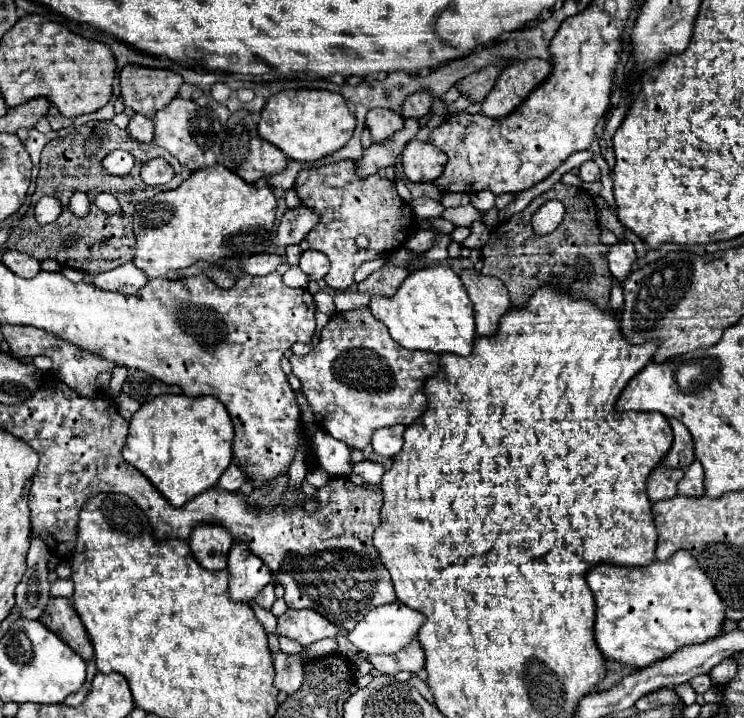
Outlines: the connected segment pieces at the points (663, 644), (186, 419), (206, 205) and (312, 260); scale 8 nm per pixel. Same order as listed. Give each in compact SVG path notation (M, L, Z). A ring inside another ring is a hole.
M679 549L667 561L653 561L645 567L593 565L587 573L587 585L595 595L597 607L595 643L605 659L639 669L679 647L705 643L721 633L723 601L689 551Z
M159 395L129 421L123 457L137 467L173 507L211 489L233 459L233 423L227 409L211 395Z
M221 163L197 169L177 189L137 203L133 217L143 217L143 225L133 225L137 237L133 263L155 279L201 259L219 263L223 257L265 253L275 239L275 209L277 199L265 179L259 179L259 185L247 183Z
M307 249L301 253L299 257L299 267L303 269L303 273L307 273L307 277L311 281L319 281L325 277L327 273L327 267L329 267L329 259L327 255L319 253L319 251L313 251L313 249Z

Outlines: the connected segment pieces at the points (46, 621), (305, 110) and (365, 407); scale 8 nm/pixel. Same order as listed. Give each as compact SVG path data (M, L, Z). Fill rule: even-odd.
M53 597L41 615L41 623L65 641L79 657L85 661L93 659L93 645L69 599Z
M283 89L263 107L257 131L265 141L275 143L289 159L315 161L343 147L351 139L355 123L355 115L347 109L347 101L339 93L327 89Z
M359 307L343 313L333 313L327 327L321 333L321 341L307 355L291 355L293 375L301 381L301 391L307 397L315 423L323 427L335 439L347 443L353 449L365 449L371 443L375 429L391 425L411 425L419 413L425 411L423 381L439 371L439 357L431 351L409 351L399 347L383 323L373 319L369 307Z

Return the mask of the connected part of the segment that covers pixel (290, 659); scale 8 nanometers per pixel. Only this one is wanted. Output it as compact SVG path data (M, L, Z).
M275 655L275 687L285 693L293 695L299 691L303 683L303 663L299 663L297 655Z

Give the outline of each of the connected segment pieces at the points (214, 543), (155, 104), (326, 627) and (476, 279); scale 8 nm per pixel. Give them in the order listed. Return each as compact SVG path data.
M195 527L189 545L193 557L203 569L219 571L227 567L227 555L233 539L223 531L223 527Z
M125 65L119 73L121 99L125 107L145 117L153 117L177 95L183 77L171 69L151 69L139 65Z
M287 609L277 621L277 633L295 639L301 645L309 645L325 637L335 637L339 633L339 629L333 623L329 623L325 617L311 609Z
M463 269L461 281L469 293L469 299L475 309L475 325L479 335L493 335L499 317L509 311L511 301L507 295L507 287L495 279L481 275L475 269Z

